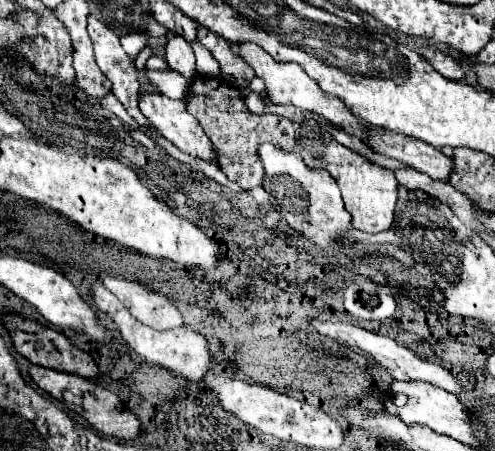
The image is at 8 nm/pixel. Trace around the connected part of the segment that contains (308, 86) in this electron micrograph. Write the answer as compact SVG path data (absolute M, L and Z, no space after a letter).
M238 44L238 54L254 68L256 76L260 76L264 80L268 96L270 96L270 100L274 104L292 104L296 108L312 110L312 112L324 116L334 126L338 126L344 132L348 132L350 136L362 138L360 132L366 132L366 122L358 120L358 116L354 116L354 112L350 112L350 108L346 108L344 100L338 100L336 96L330 96L330 94L322 92L322 88L318 86L318 82L314 82L298 64L278 64L278 62L272 60L272 56L268 56L256 44Z

